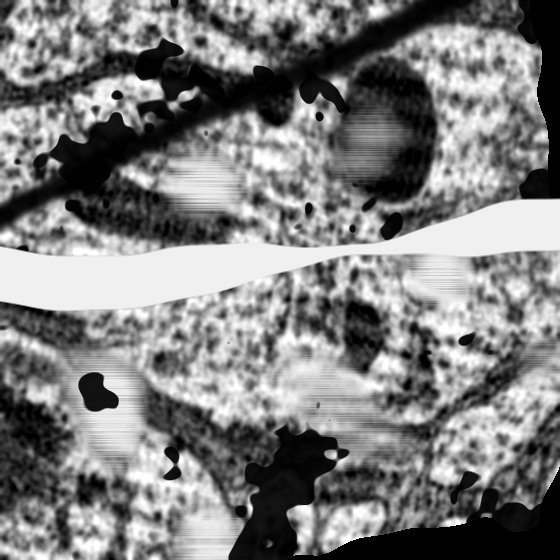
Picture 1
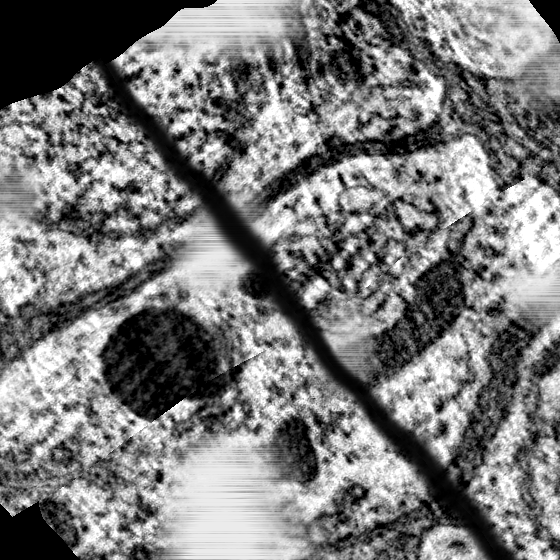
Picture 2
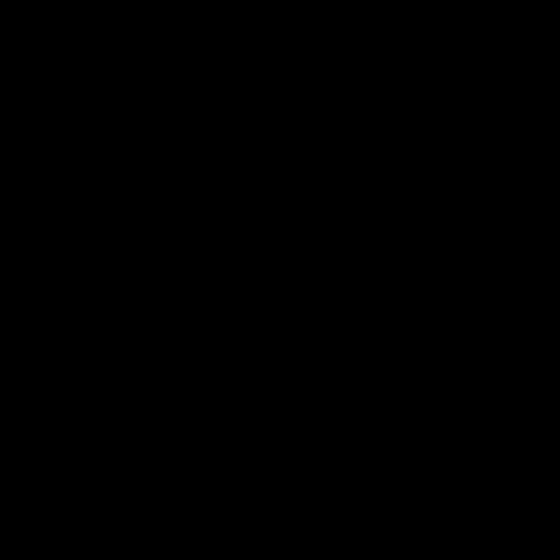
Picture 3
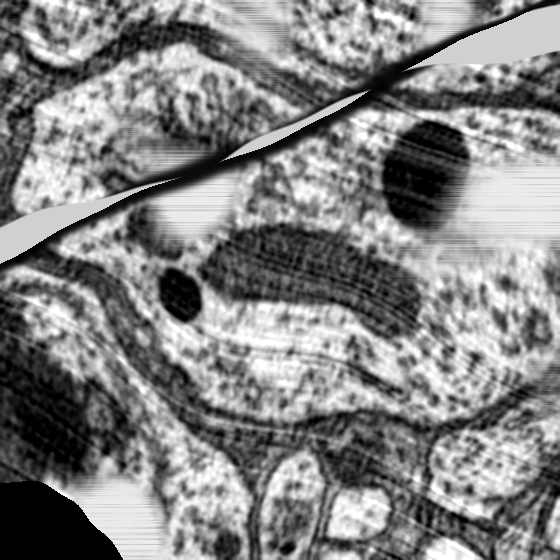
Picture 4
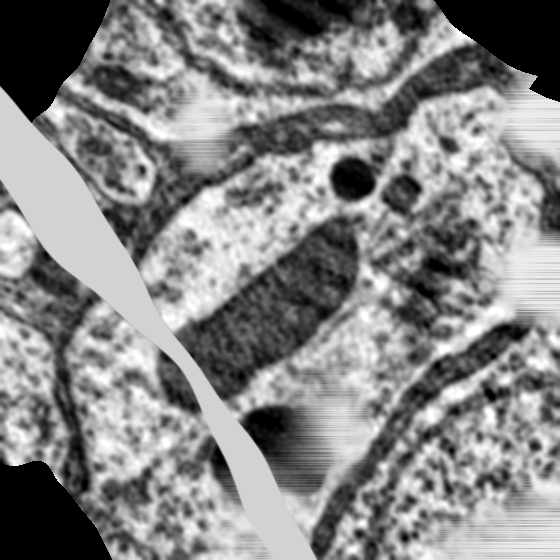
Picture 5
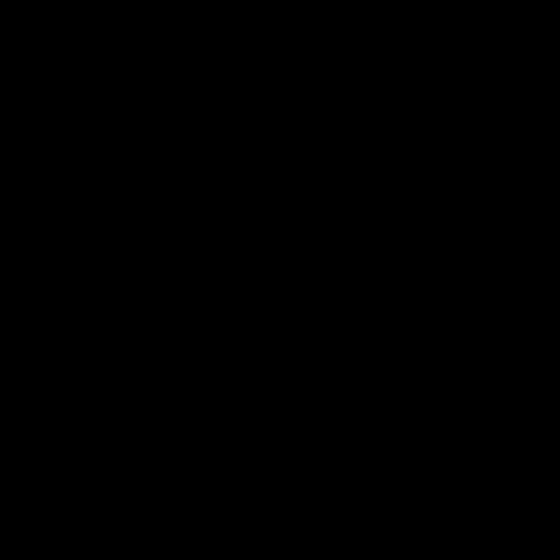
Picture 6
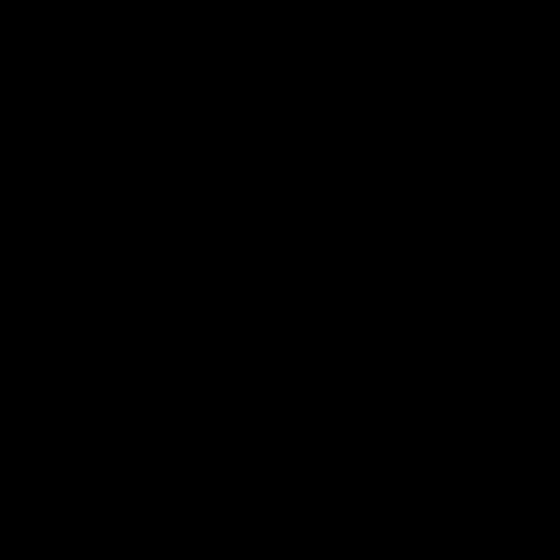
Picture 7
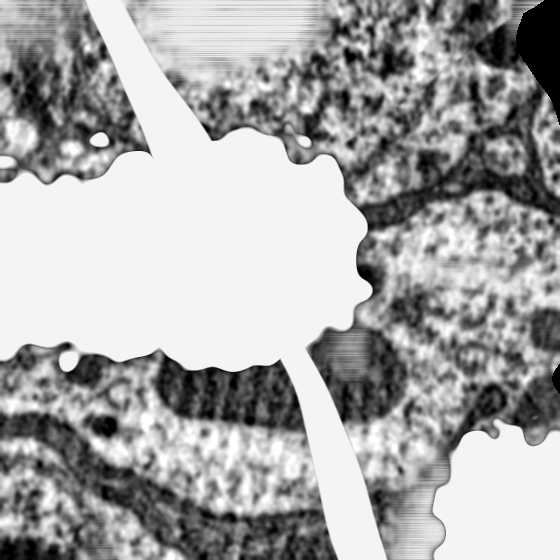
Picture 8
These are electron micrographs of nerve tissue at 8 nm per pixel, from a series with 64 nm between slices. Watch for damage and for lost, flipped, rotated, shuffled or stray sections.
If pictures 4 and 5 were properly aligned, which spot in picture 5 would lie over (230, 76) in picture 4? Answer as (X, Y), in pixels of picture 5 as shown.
(460, 348)

